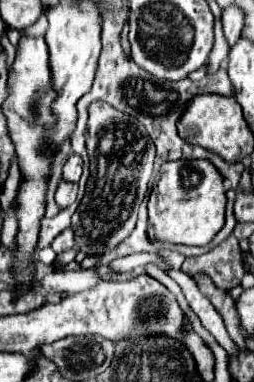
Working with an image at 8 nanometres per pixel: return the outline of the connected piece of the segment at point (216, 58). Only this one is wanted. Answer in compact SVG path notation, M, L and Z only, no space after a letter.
M219 18L215 20L214 44L209 55L209 62L207 62L209 74L211 74L211 72L215 72L215 70L219 68L219 64L227 58L227 54L229 54L229 46L227 46L227 41L223 34L221 18Z

